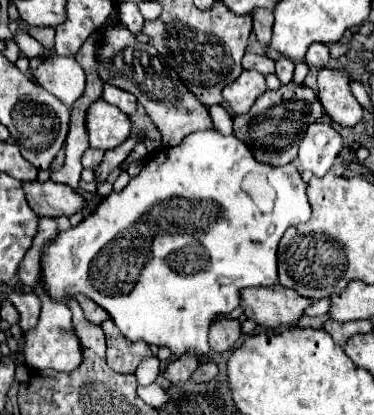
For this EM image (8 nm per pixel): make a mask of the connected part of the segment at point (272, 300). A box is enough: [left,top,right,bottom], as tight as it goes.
[241,284,311,328]

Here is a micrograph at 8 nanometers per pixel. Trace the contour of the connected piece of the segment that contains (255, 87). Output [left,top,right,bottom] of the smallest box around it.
[223,70,267,116]

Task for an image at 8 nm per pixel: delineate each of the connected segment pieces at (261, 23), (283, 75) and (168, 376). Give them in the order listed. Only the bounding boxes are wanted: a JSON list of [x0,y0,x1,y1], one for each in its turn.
[[253,8,273,46],[275,56,295,84],[163,354,199,382]]

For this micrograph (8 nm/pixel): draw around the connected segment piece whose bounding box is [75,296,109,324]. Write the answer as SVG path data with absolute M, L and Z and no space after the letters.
M75 296L75 300L77 300L79 306L83 308L83 314L85 314L85 318L87 318L89 322L101 324L103 320L109 318L109 314L107 314L103 308L99 308L91 298L87 298L87 296Z

